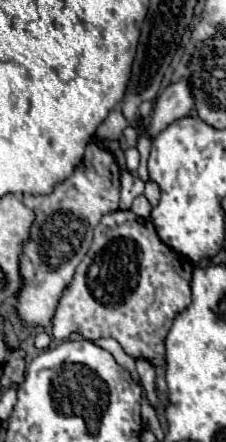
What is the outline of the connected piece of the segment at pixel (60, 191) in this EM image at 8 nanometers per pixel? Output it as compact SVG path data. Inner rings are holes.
M94 139L86 147L82 163L52 191L52 195L24 195L24 205L36 213L36 221L32 225L30 241L20 255L24 287L16 299L16 309L28 325L46 325L52 319L62 291L72 281L76 265L84 259L92 243L94 227L104 215L118 209L118 193L120 169L114 155Z

